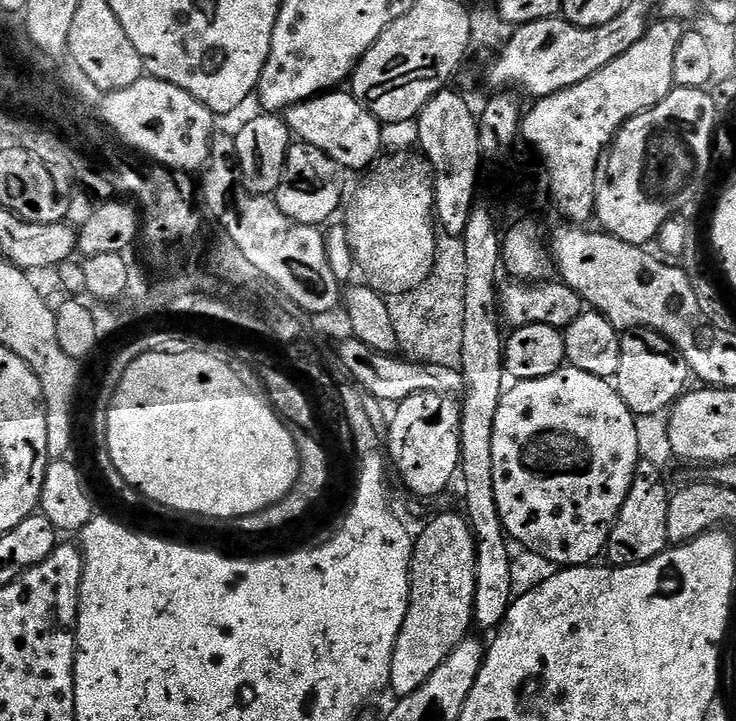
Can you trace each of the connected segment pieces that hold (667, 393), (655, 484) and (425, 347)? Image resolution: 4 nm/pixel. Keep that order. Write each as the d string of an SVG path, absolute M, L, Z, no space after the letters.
M634 328L621 335L622 359L614 378L616 392L637 418L667 413L689 387L690 373L686 358L660 332L649 328Z
M641 459L636 468L636 479L622 502L612 533L608 535L606 560L609 565L621 568L634 566L662 554L669 547L668 515L670 514L670 488L664 485L664 476L654 461Z
M441 235L436 241L436 264L432 276L422 286L393 295L387 301L400 348L425 364L456 366L462 354L462 322L466 314L466 246L463 236Z

